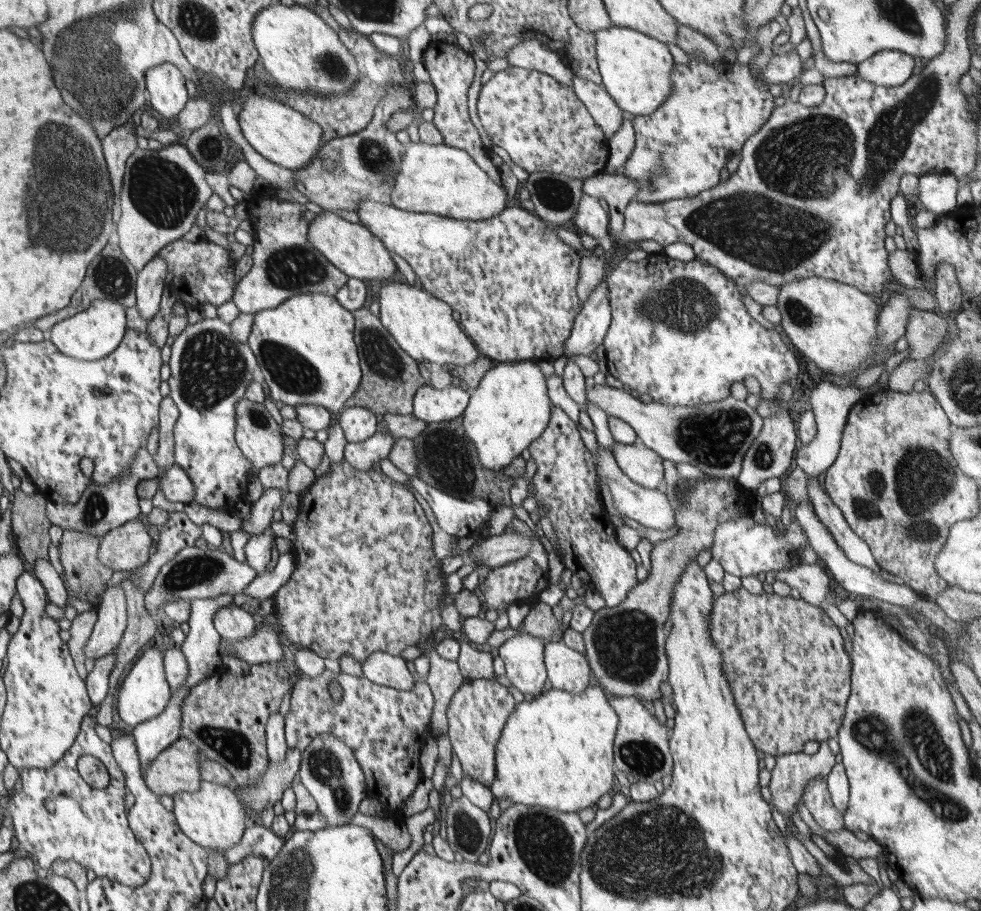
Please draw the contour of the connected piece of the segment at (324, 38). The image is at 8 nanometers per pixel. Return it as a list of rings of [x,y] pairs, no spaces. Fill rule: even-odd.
[[[278,3],[263,8],[253,22],[253,38],[268,78],[287,90],[333,96],[349,92],[360,78],[354,55],[339,34],[303,5],[288,7]]]

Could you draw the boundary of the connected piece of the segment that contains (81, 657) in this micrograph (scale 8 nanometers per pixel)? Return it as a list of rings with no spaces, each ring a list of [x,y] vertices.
[[[96,610],[78,613],[76,619],[71,622],[71,627],[68,631],[71,634],[67,641],[68,650],[74,660],[76,671],[78,671],[78,675],[83,680],[86,680],[88,676],[85,668],[86,655],[83,646],[85,646],[92,634],[95,622],[97,621],[97,615]]]

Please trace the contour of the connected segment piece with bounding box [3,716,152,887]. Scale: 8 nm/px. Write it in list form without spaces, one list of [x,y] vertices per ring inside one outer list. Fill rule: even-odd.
[[[93,716],[84,718],[81,732],[77,742],[70,747],[68,753],[62,757],[52,768],[22,768],[19,772],[22,790],[16,791],[12,797],[4,802],[3,810],[10,814],[14,821],[15,836],[24,850],[27,850],[41,862],[43,867],[50,869],[58,858],[73,860],[81,864],[86,870],[92,870],[100,878],[109,878],[112,882],[124,883],[129,887],[139,887],[149,880],[152,872],[152,859],[146,852],[132,830],[128,828],[126,820],[126,808],[124,808],[124,775],[121,766],[114,760],[113,750],[98,738],[96,734],[96,722]],[[82,756],[94,756],[98,758],[110,773],[110,783],[106,789],[93,789],[78,772],[78,759]],[[54,802],[56,808],[50,812],[46,804]]]

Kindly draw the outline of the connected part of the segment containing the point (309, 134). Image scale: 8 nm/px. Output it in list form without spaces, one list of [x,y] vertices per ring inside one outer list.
[[[249,95],[238,118],[243,135],[255,150],[270,162],[290,170],[304,168],[315,159],[323,143],[326,143],[319,124],[271,96]]]

